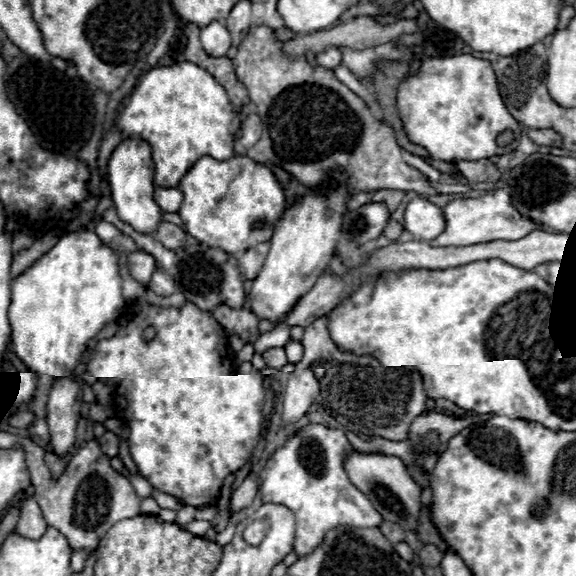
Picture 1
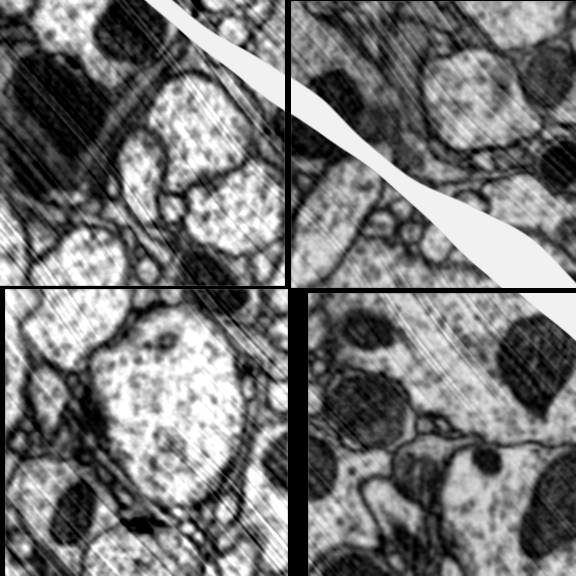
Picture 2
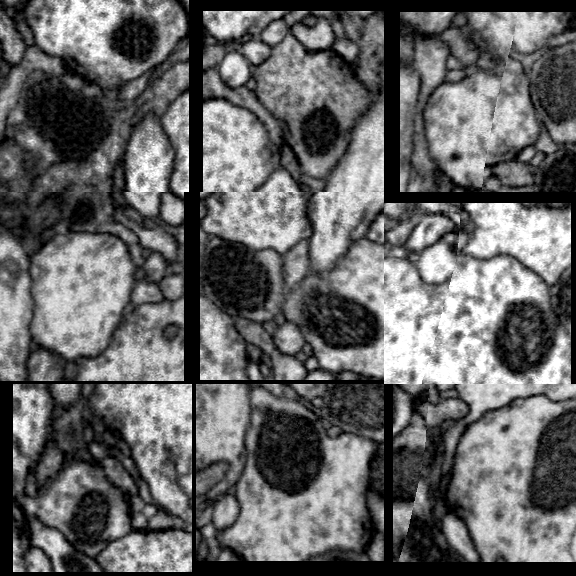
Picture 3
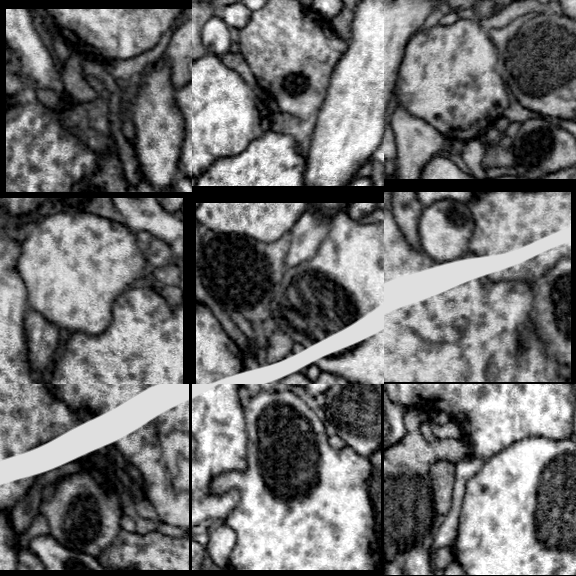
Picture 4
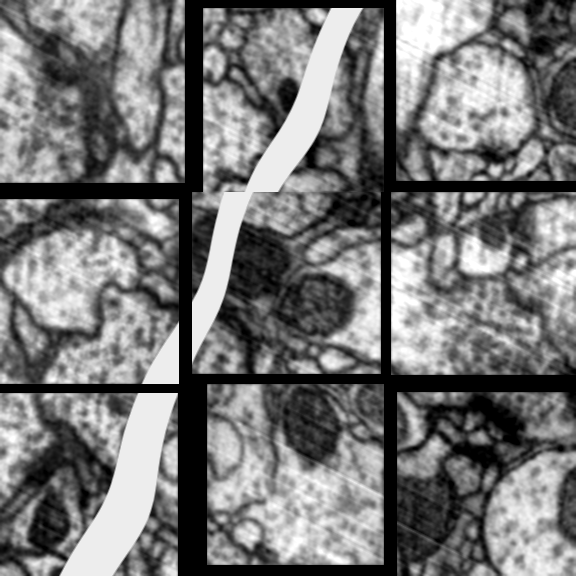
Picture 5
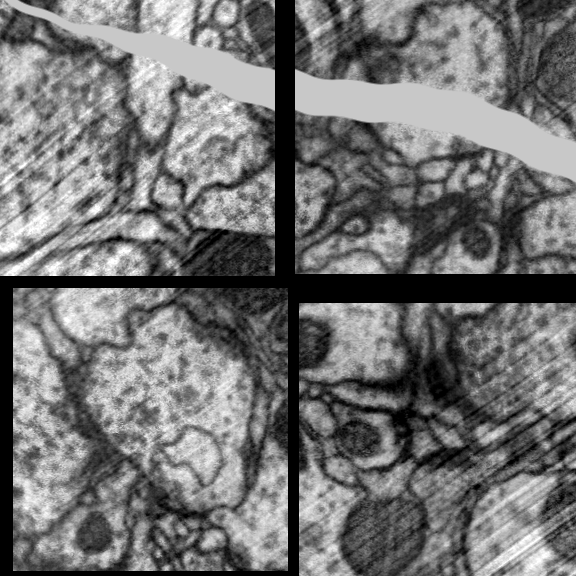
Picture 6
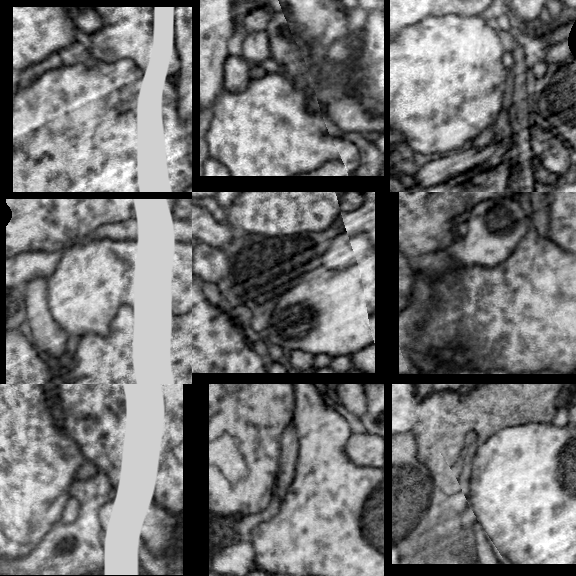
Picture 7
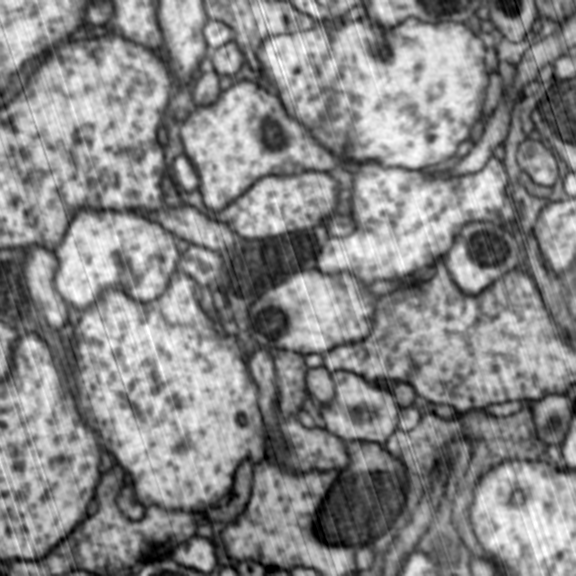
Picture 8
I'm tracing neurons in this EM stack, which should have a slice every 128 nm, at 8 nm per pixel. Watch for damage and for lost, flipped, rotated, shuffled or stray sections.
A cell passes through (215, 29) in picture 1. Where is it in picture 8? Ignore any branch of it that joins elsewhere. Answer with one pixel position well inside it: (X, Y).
(206, 92)

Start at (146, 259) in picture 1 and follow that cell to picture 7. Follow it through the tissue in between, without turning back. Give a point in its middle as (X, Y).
(212, 264)

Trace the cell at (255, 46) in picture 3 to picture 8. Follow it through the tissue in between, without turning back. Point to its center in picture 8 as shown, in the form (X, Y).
(228, 60)

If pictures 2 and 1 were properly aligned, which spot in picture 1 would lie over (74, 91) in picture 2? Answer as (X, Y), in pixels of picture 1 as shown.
(66, 89)

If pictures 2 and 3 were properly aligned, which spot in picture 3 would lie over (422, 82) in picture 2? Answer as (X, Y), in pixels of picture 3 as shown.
(424, 116)

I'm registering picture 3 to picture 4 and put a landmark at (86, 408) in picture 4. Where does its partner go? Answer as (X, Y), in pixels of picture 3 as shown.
(106, 435)

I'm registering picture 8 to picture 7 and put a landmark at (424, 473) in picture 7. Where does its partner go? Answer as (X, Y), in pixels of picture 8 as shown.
(405, 474)

